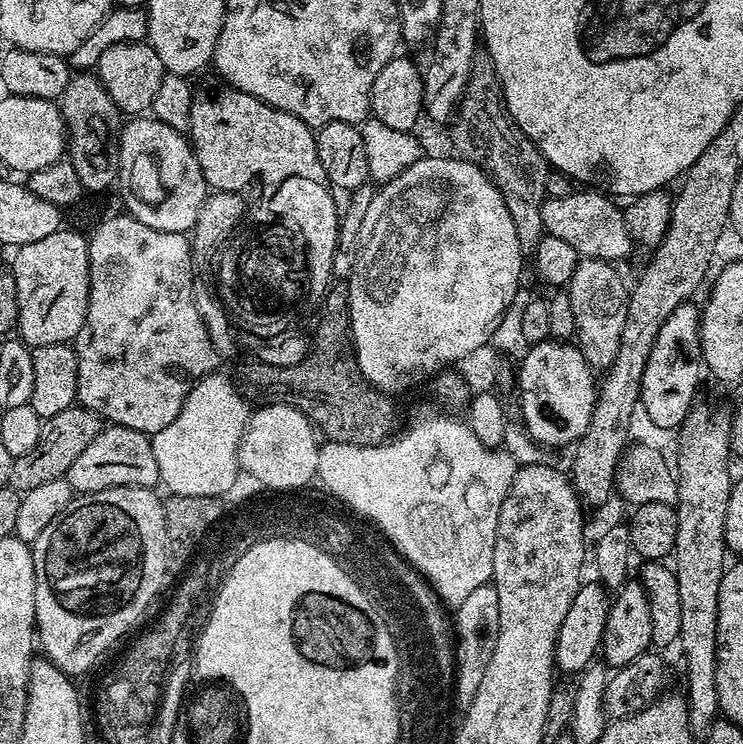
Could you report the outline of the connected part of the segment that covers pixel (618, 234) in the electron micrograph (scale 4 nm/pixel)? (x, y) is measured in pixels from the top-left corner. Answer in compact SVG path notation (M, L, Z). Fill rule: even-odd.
M574 190L568 196L548 196L542 206L545 233L554 238L562 238L562 242L570 242L570 246L574 246L574 250L580 253L581 257L589 260L620 262L623 256L631 254L634 241L624 221L621 205L618 206L615 203L619 204L611 195L599 190Z

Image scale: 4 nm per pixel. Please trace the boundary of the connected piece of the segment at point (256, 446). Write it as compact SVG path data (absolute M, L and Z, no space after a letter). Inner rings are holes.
M268 402L268 405L265 408L260 408L251 413L248 418L247 431L244 433L244 436L240 440L240 445L236 450L236 457L240 460L241 469L246 473L249 472L250 475L253 476L254 479L257 480L258 483L264 484L265 489L268 490L287 490L286 488L296 488L292 490L300 490L300 487L303 484L308 484L311 480L315 481L318 476L318 454L320 453L320 444L318 443L318 439L316 440L317 433L314 431L313 425L310 423L307 416L304 415L303 412L300 411L299 408L294 407L293 404L282 404L279 402Z

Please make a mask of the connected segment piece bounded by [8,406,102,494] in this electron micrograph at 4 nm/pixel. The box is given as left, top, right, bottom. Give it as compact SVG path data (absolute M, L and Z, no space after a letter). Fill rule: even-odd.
M73 406L62 410L62 414L54 414L44 425L38 446L30 450L30 454L22 454L15 457L8 483L17 492L23 494L43 486L45 482L63 480L67 477L70 466L74 466L74 458L94 442L94 438L100 433L102 421L98 414L94 414L89 408Z

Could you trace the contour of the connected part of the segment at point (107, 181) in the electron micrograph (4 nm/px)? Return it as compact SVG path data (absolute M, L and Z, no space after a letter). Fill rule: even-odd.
M80 70L72 74L69 84L62 90L58 103L60 117L64 119L66 133L66 156L74 166L75 173L85 193L104 192L108 187L117 183L120 174L120 129L122 127L122 113L116 103L106 94L99 76L88 70Z

